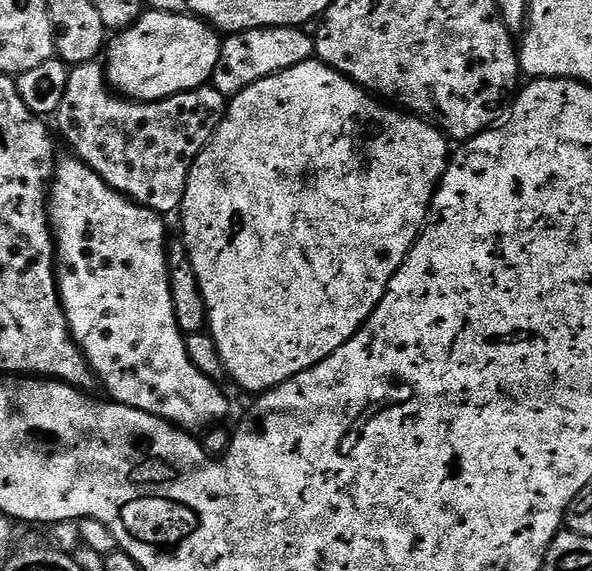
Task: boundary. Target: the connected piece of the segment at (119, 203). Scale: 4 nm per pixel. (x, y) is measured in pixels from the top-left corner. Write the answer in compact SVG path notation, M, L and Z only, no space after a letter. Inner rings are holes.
M66 156L66 159L59 161L54 167L54 177L50 179L48 187L48 209L50 212L50 228L54 232L54 249L56 251L56 273L58 275L58 297L62 300L62 311L66 314L66 323L70 329L70 335L74 337L74 342L86 358L90 371L95 379L107 390L109 397L121 406L131 406L140 412L148 412L157 418L163 418L166 422L171 422L179 430L187 432L199 432L205 426L214 426L230 410L230 402L226 399L224 391L218 387L219 383L213 378L204 376L188 360L186 351L186 339L182 329L176 324L176 316L172 308L172 288L170 287L170 269L166 266L166 248L168 237L166 238L166 226L163 215L157 214L155 210L149 210L147 206L139 206L125 194L116 192L109 184L102 179L99 174L92 172L76 157Z

